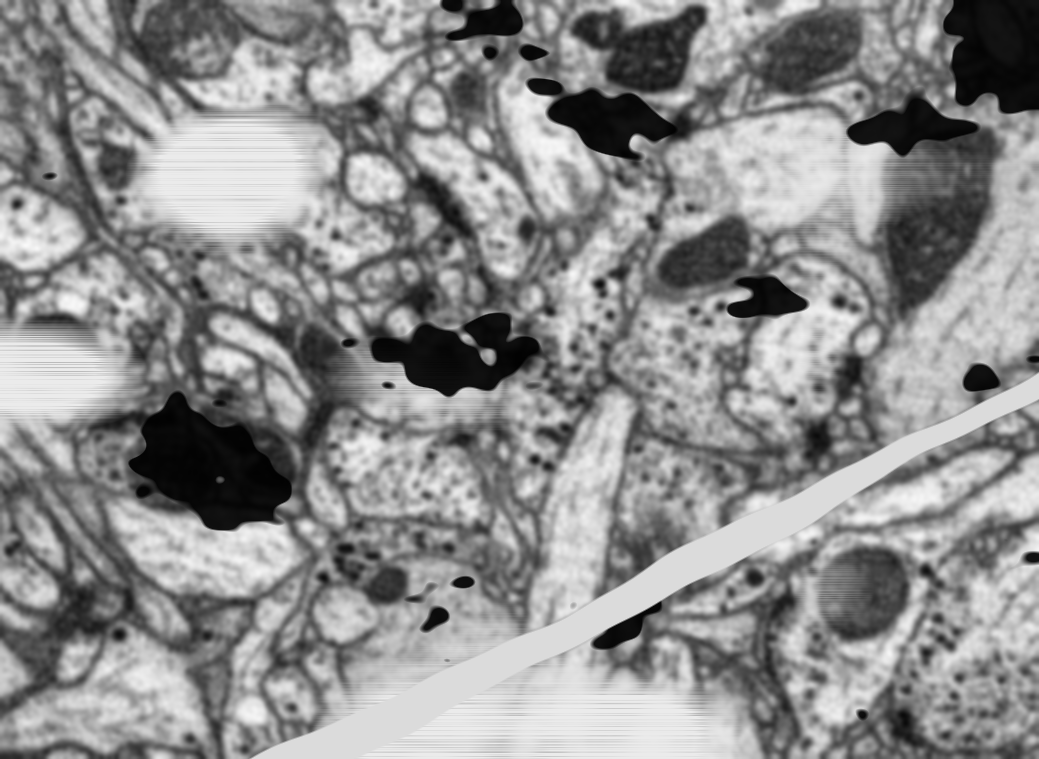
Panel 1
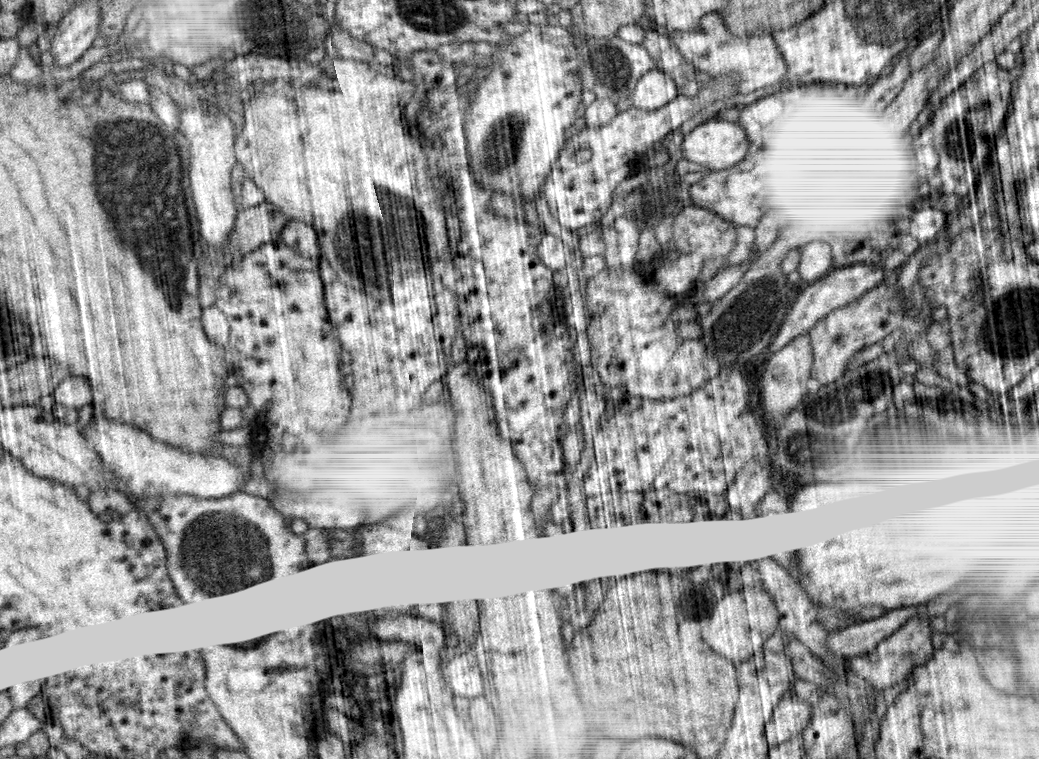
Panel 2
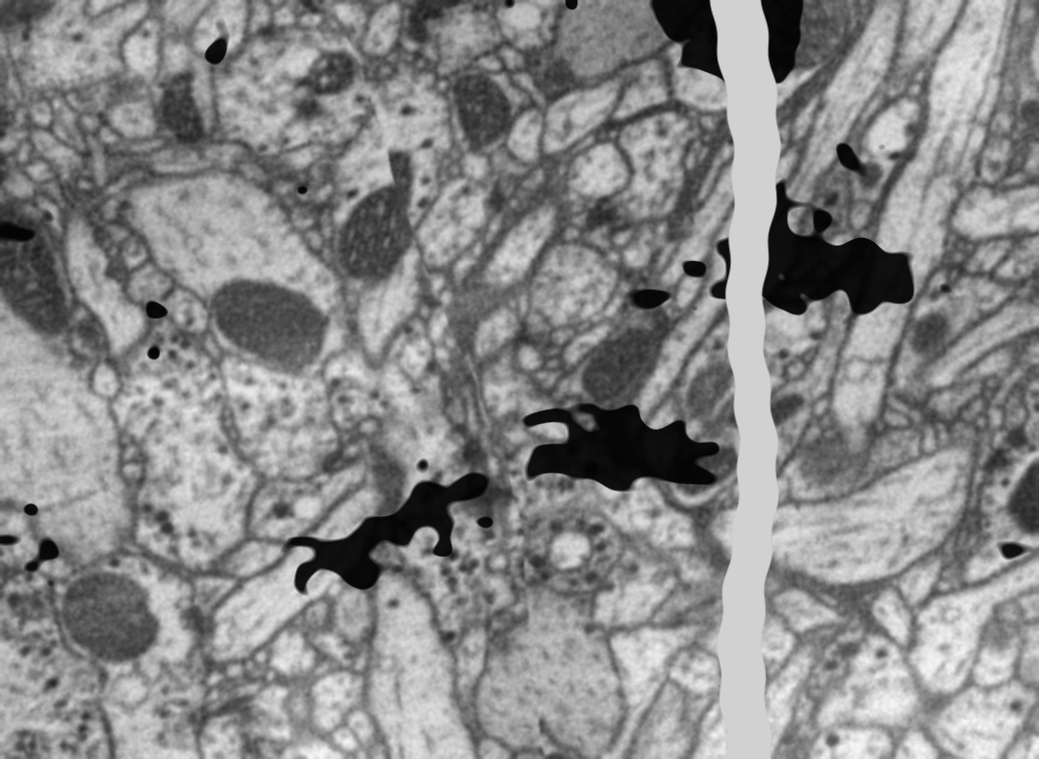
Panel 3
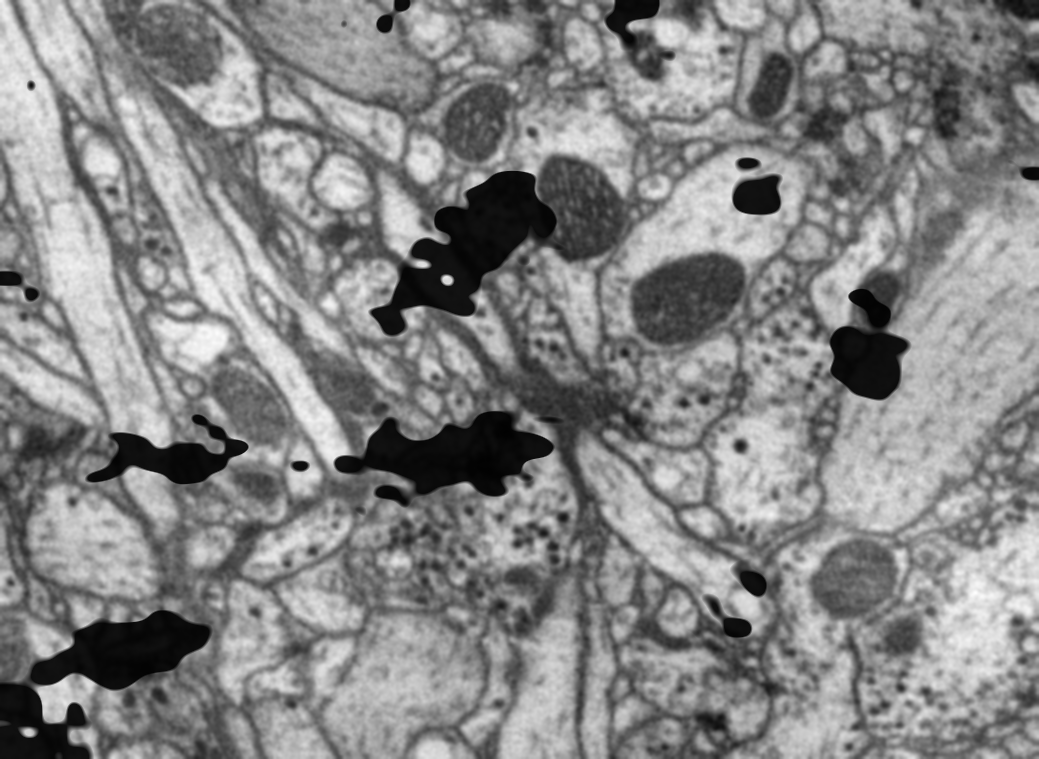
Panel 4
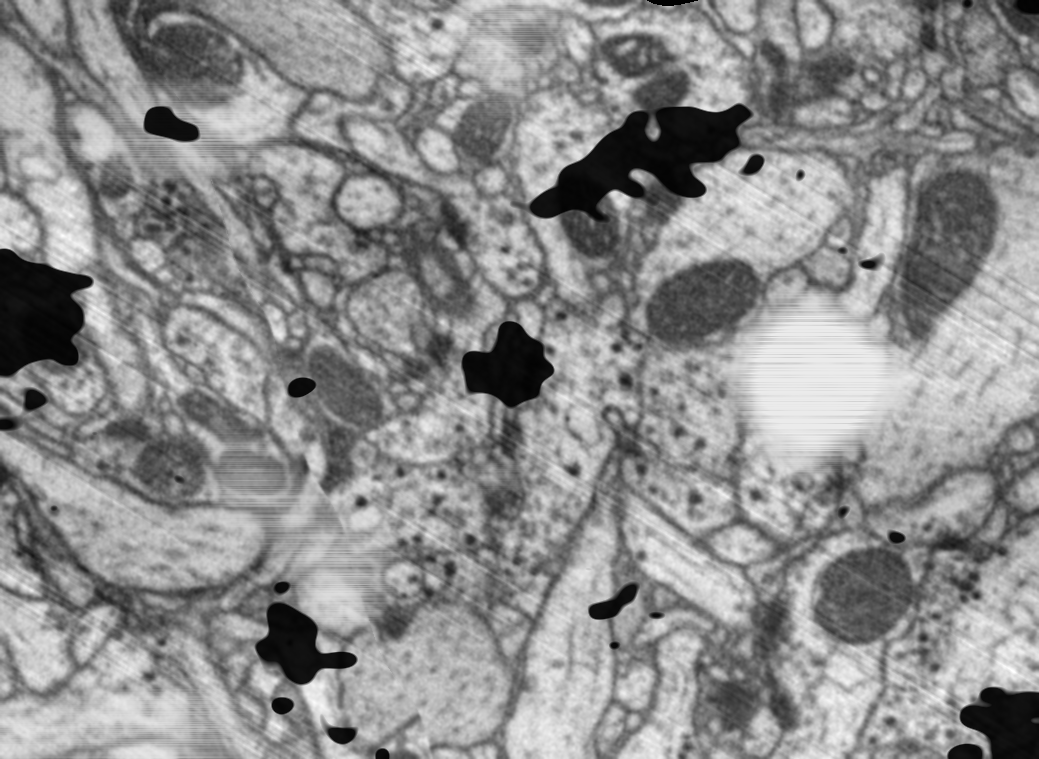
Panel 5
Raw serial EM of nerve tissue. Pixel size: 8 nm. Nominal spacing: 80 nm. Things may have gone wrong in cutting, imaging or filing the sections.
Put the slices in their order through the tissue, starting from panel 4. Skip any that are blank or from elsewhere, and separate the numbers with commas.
4, 3, 5, 2, 1

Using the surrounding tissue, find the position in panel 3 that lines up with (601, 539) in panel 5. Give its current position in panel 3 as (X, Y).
(380, 551)

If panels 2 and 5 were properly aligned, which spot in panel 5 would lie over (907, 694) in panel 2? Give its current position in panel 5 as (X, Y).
(171, 676)

